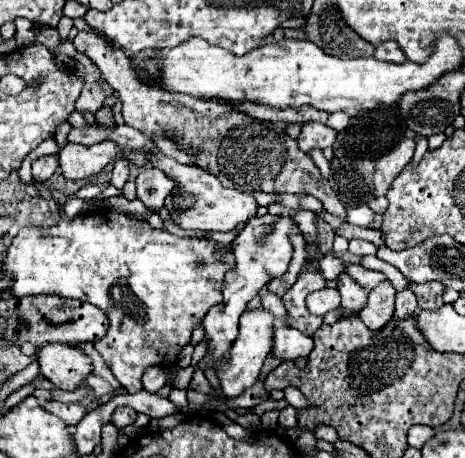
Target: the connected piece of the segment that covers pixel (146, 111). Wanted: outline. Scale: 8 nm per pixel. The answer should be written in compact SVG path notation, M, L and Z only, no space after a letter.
M80 31L74 47L88 55L108 85L118 91L122 101L124 123L142 131L146 137L168 137L176 147L190 155L192 163L208 173L214 173L224 187L236 187L242 193L310 193L322 201L332 215L346 217L344 205L338 201L332 187L322 181L318 167L308 153L298 149L298 143L284 131L284 127L270 121L256 121L248 113L224 105L222 101L204 101L188 95L168 93L156 85L146 85L138 77L132 59L124 55L104 33Z

